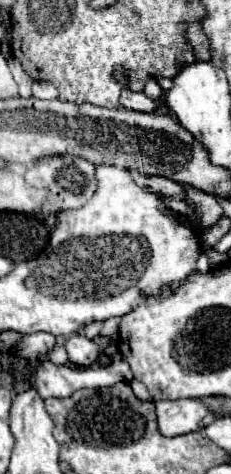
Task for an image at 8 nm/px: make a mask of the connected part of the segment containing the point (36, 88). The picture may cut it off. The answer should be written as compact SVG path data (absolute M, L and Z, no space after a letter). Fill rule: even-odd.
M34 81L34 85L32 85L32 95L34 95L34 97L38 97L38 99L48 99L48 93L54 93L54 95L50 95L50 99L52 99L52 97L58 97L56 87L54 87L52 83Z

